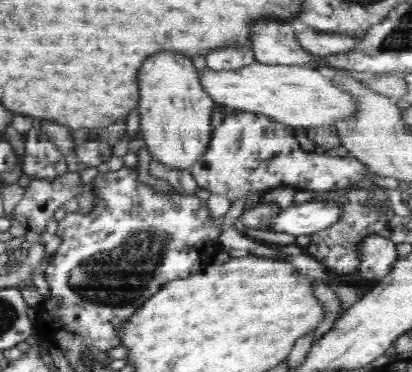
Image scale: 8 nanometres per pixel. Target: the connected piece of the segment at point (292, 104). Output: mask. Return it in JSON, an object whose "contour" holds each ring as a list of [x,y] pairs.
{"contour":[[[257,60],[236,70],[214,70],[207,67],[199,72],[200,83],[216,104],[242,112],[271,117],[298,131],[320,125],[335,125],[354,113],[350,92],[342,91],[330,82],[322,69],[303,65],[266,64]]]}

